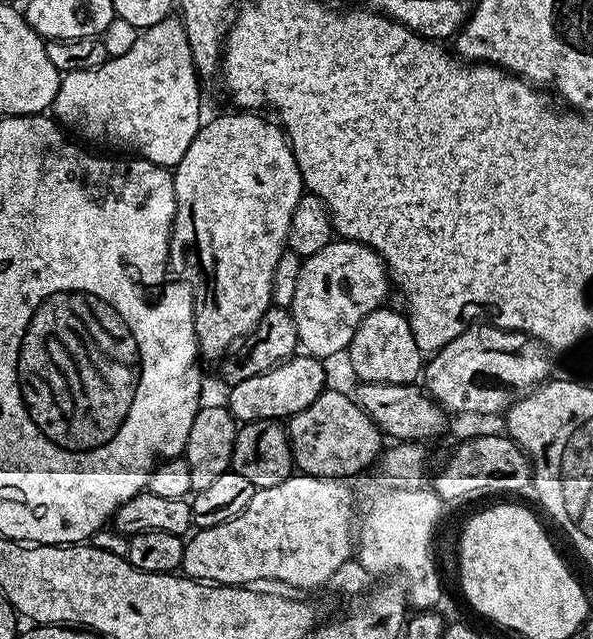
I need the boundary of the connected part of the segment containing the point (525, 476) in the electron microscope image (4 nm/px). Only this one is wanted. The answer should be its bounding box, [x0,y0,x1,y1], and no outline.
[431,433,533,504]

